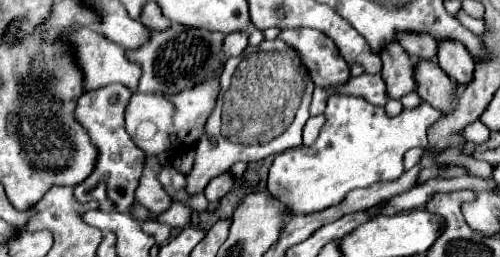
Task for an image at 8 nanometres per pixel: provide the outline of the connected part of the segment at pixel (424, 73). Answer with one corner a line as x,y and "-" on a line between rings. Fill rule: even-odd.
420,61
416,65
416,93
438,111
452,111
456,101
456,83
440,69
436,61

